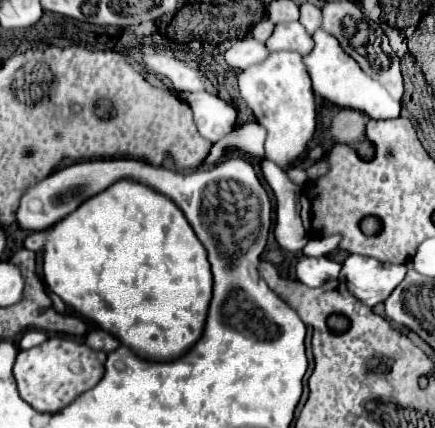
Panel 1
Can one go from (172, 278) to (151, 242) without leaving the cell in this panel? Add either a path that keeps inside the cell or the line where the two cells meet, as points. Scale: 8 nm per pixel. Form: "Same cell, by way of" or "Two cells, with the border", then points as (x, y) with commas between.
Same cell, by way of (175, 273)

